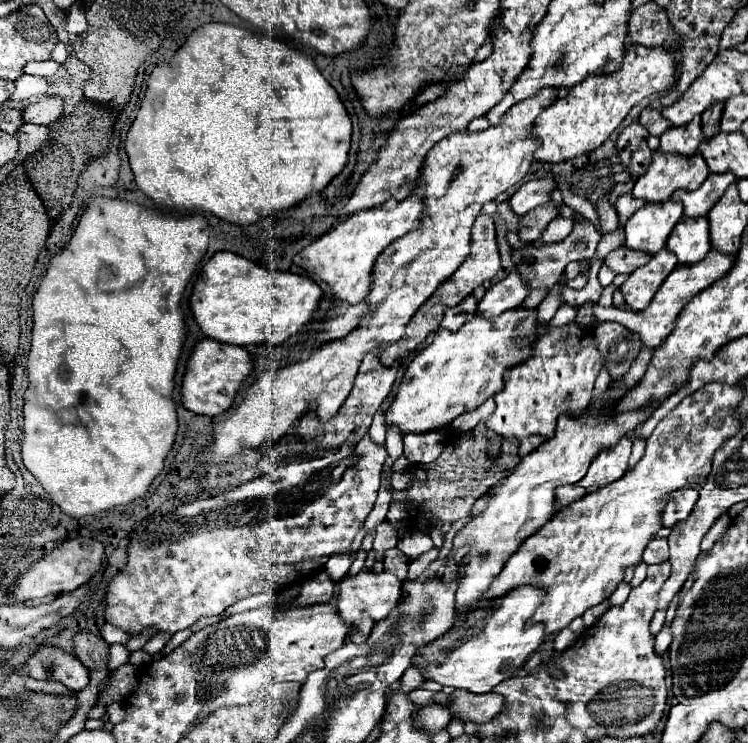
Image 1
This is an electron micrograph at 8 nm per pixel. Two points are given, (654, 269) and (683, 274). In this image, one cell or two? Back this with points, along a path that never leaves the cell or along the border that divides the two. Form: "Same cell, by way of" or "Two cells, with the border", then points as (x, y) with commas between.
Two cells, with the border (632, 311), (647, 309), (657, 290), (679, 264)

